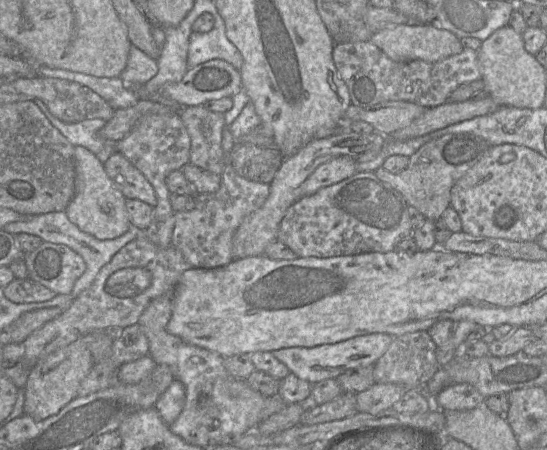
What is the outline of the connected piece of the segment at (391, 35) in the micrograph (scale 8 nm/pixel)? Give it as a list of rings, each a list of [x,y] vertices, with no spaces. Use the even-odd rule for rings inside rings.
[[[409,23],[387,27],[374,33],[369,41],[381,49],[391,60],[396,62],[412,60],[436,62],[459,54],[464,49],[460,39],[454,33],[440,27],[437,23]]]

